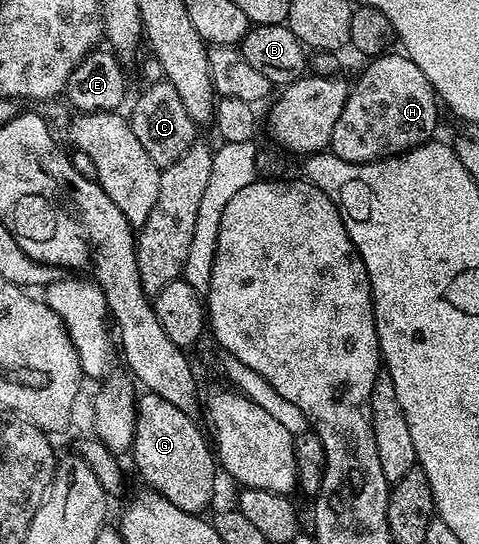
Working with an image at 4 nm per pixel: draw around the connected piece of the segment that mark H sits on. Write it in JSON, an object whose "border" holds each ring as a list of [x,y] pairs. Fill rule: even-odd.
{"border":[[[388,51],[380,56],[372,57],[366,62],[363,74],[350,86],[345,107],[341,107],[341,116],[337,119],[337,127],[333,127],[333,139],[330,152],[336,153],[349,163],[369,163],[380,161],[382,157],[396,157],[398,153],[408,153],[418,145],[423,145],[436,136],[435,128],[439,125],[439,109],[441,102],[435,95],[435,88],[425,79],[421,67],[413,63],[399,51]]]}

